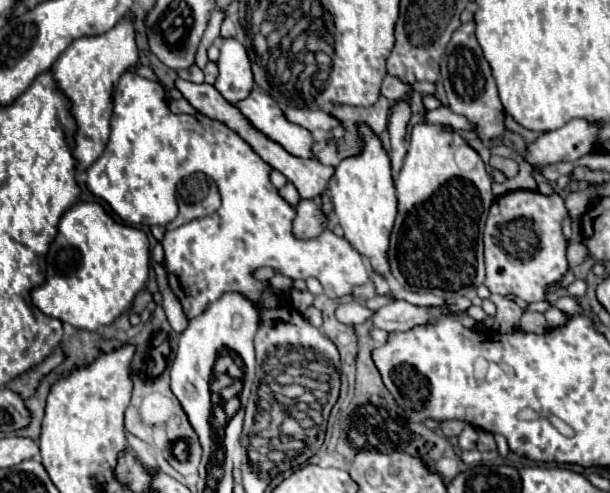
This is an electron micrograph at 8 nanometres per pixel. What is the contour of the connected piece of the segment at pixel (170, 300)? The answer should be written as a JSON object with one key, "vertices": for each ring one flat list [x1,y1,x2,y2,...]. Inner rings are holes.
{"vertices":[[155,263,155,273,157,273,159,289,161,289,161,293,163,293,163,309,165,309,165,313,167,313,167,319,169,319,171,327,173,327,177,333,181,333,181,331,187,327,187,317,185,317,185,313,183,313,183,307,181,307,179,299,173,295,173,291,169,289,169,285,167,285,167,273,165,273,165,269]]}

